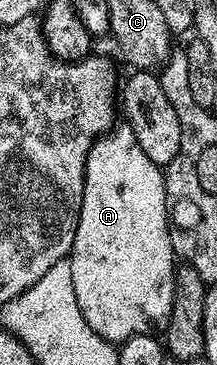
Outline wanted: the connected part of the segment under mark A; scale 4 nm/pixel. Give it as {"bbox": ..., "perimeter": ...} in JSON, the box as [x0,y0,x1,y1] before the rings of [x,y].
{"bbox":[68,125,178,345],"perimeter":[[[127,125],[113,126],[108,134],[99,136],[86,157],[82,209],[78,217],[78,225],[74,233],[74,245],[68,264],[70,265],[70,277],[74,281],[74,297],[78,301],[78,309],[82,313],[82,317],[86,317],[86,325],[90,325],[90,329],[94,329],[94,333],[98,333],[107,343],[119,345],[125,339],[135,335],[156,333],[167,326],[168,318],[171,316],[171,297],[174,293],[175,271],[178,263],[172,253],[172,242],[168,232],[168,206],[166,205],[166,189],[164,188],[164,171],[156,167],[154,161],[150,161],[150,157],[146,157],[146,153],[142,153],[142,145],[138,145],[131,127]]]}

